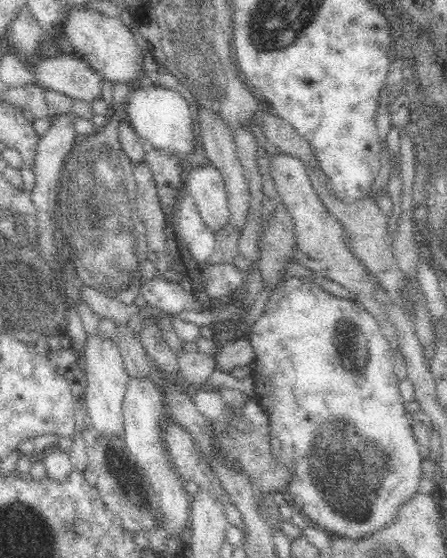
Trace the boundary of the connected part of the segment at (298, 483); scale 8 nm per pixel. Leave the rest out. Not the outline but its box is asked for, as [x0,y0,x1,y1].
[247,275,422,539]

